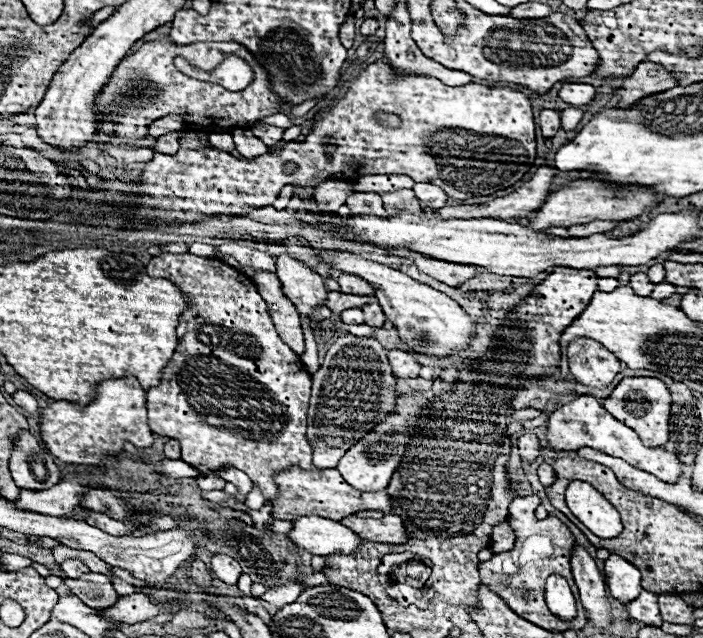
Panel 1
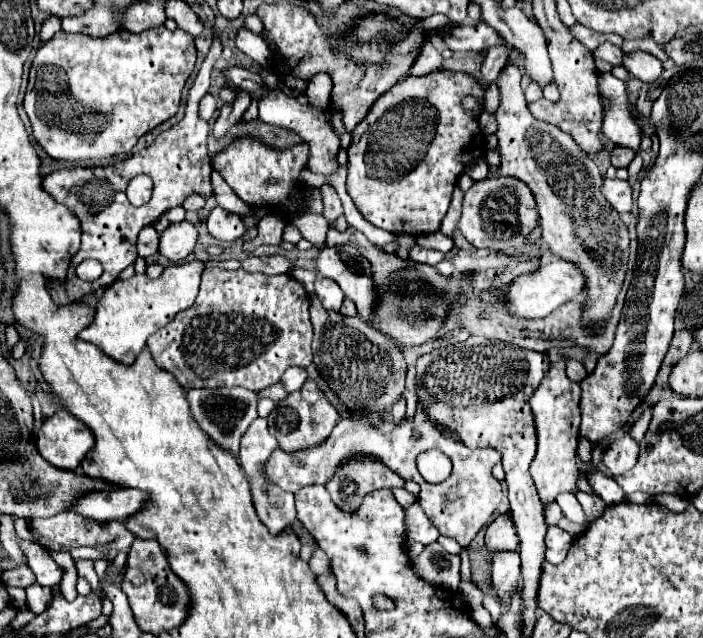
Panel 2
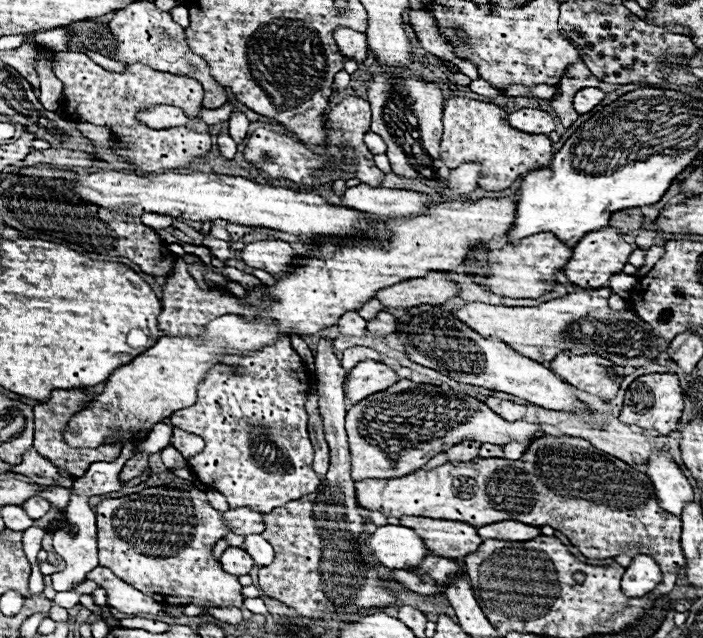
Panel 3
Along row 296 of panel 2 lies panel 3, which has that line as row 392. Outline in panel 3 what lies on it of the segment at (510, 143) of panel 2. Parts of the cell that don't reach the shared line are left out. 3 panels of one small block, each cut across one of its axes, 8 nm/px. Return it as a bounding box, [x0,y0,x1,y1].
[552,352,624,400]

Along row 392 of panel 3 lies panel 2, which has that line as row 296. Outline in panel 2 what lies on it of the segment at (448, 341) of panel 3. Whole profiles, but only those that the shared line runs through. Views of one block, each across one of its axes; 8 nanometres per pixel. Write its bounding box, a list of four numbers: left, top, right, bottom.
[502,256,586,318]

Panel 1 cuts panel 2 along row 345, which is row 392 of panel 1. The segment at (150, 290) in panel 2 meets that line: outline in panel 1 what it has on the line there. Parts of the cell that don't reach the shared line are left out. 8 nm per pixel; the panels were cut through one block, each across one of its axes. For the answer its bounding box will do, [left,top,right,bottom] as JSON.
[40,376,154,466]

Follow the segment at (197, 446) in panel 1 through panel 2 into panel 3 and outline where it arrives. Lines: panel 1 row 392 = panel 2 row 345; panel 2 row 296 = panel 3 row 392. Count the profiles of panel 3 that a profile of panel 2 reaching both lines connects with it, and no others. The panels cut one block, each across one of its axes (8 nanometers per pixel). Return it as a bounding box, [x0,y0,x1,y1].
[170,334,320,514]

